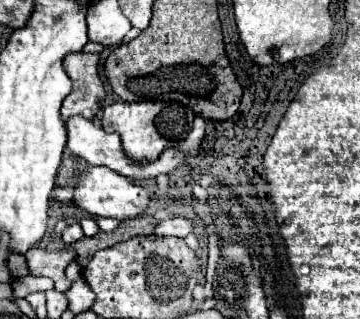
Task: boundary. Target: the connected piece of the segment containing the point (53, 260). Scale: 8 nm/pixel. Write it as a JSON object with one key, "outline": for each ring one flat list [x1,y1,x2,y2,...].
{"outline":[[34,246,30,248,30,252,26,252,26,260,30,274,52,278,56,282,58,292,66,292,66,288,70,288,70,280,66,280,64,268,74,260,72,246,64,246,62,250,54,250,54,252]]}

